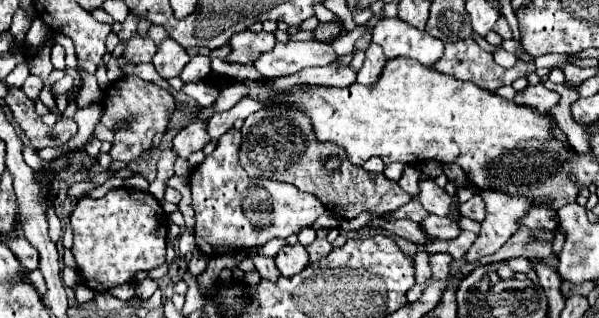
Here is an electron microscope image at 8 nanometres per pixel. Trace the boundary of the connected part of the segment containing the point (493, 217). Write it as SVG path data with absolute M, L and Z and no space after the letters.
M494 189L484 193L484 201L486 201L486 221L482 221L482 231L480 231L478 239L474 241L474 245L468 249L468 253L464 257L464 265L476 265L482 259L494 255L516 233L518 221L524 219L532 207L536 207L534 201L526 201L526 197L510 197L508 193L494 191Z

